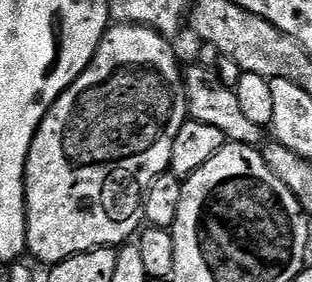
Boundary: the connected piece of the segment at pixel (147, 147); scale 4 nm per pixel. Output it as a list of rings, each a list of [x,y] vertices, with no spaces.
[[[108,25],[103,39],[99,41],[97,52],[85,68],[85,72],[77,76],[75,83],[51,105],[51,111],[43,117],[43,123],[40,124],[39,131],[35,134],[27,157],[27,254],[30,257],[35,257],[39,262],[54,264],[74,254],[95,250],[99,246],[118,248],[130,239],[127,237],[131,233],[134,235],[140,229],[139,222],[144,221],[141,207],[145,191],[153,184],[153,180],[157,180],[157,176],[168,173],[173,156],[173,140],[177,132],[181,132],[183,123],[189,118],[187,93],[183,83],[185,70],[182,65],[179,67],[179,58],[175,55],[174,48],[167,42],[170,41],[151,26]]]

